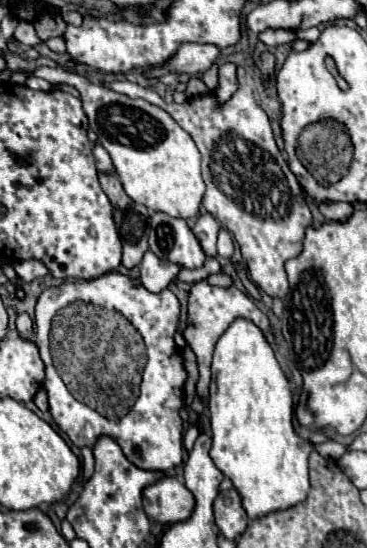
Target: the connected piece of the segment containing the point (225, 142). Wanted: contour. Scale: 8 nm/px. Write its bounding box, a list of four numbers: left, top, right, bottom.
[105,67,311,299]

